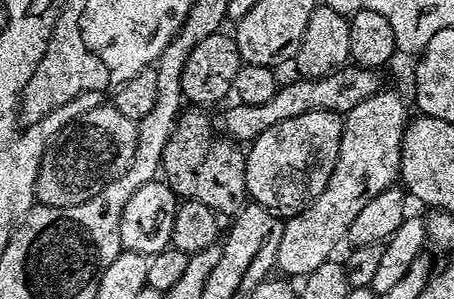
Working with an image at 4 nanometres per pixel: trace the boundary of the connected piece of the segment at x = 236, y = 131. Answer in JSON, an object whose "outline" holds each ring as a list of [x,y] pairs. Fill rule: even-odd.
{"outline":[[[348,64],[320,78],[296,77],[295,82],[284,81],[273,96],[273,100],[267,101],[266,104],[256,106],[234,104],[235,106],[229,107],[223,114],[223,122],[227,125],[226,133],[240,144],[250,144],[255,141],[258,134],[265,132],[265,128],[273,128],[273,124],[281,120],[289,120],[293,116],[301,116],[305,112],[334,110],[340,116],[346,115],[348,110],[361,104],[361,100],[379,91],[381,82],[378,76],[379,74],[374,70]]]}

